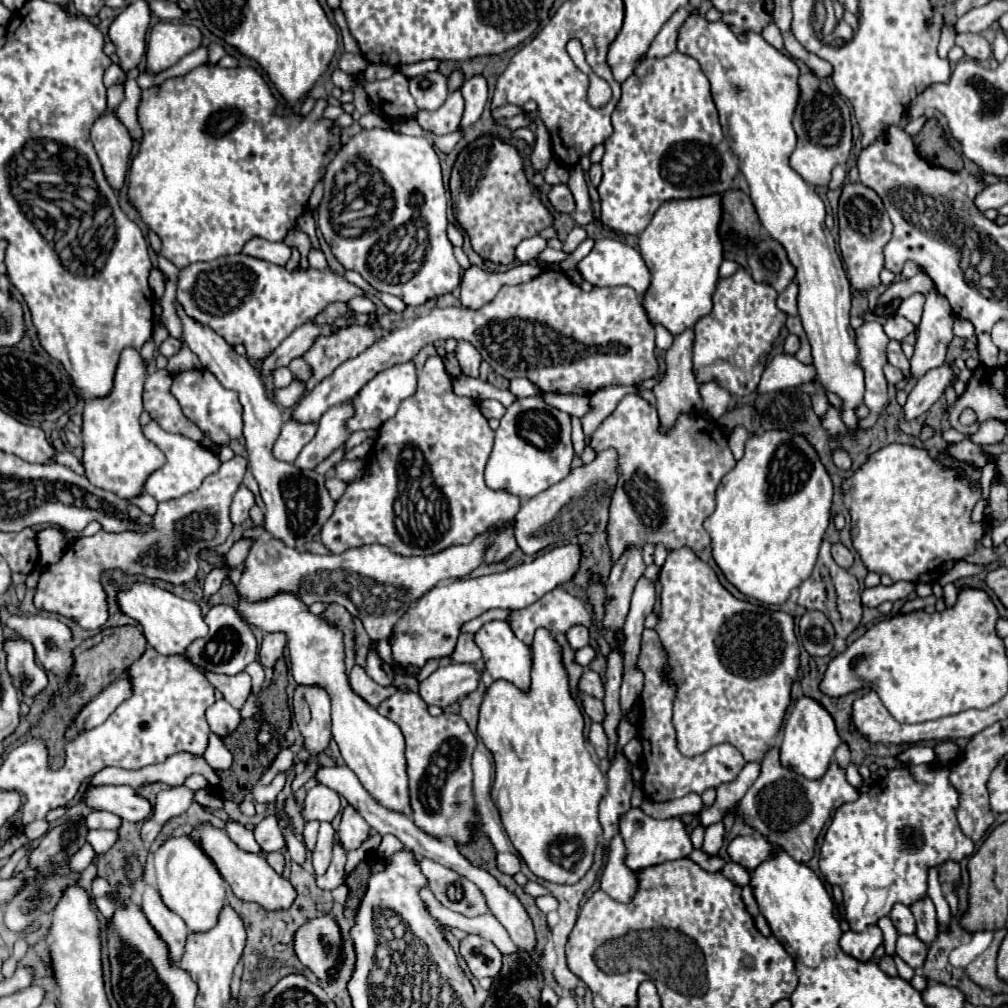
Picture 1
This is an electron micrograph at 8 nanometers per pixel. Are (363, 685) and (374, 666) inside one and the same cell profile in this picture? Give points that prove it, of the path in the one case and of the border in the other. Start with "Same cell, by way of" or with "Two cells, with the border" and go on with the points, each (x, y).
Two cells, with the border (365, 666), (366, 673), (368, 673), (368, 675), (376, 683), (378, 683), (378, 685), (387, 688), (393, 687)

